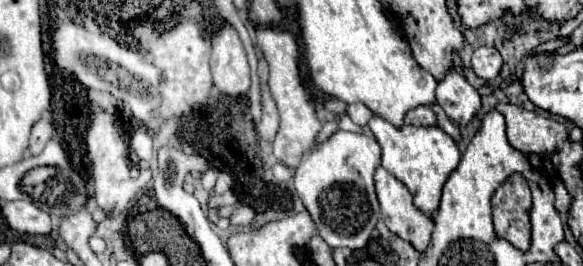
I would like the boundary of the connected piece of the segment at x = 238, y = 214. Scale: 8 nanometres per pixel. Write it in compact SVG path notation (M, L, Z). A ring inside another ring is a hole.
M241 205L241 207L237 207L233 211L229 221L231 221L231 225L249 225L253 221L253 217L255 217L255 211L251 207L247 207L247 205Z

